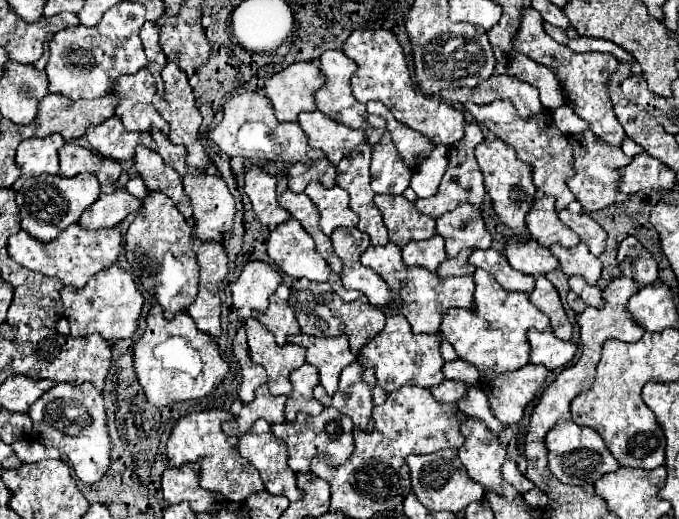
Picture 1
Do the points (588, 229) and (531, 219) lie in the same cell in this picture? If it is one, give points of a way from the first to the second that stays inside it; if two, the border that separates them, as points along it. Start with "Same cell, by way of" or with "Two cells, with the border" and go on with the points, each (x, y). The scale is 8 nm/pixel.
Two cells, with the border (557, 211), (560, 220), (566, 226), (568, 226), (568, 228), (571, 228), (580, 237), (581, 241)

